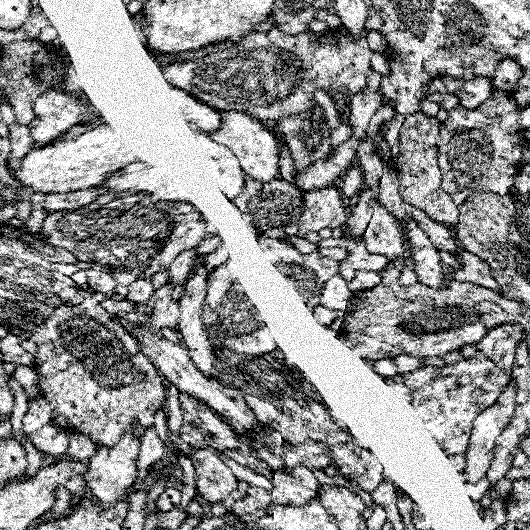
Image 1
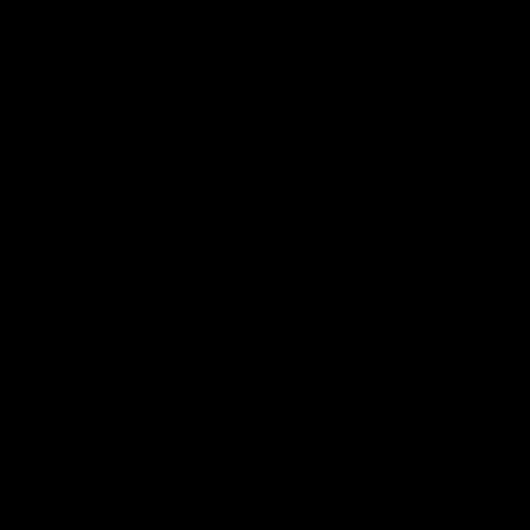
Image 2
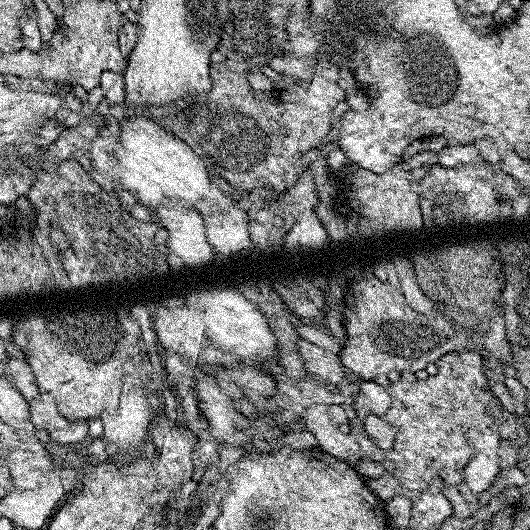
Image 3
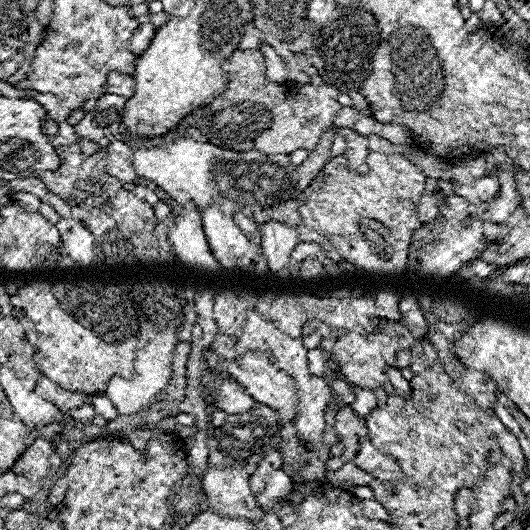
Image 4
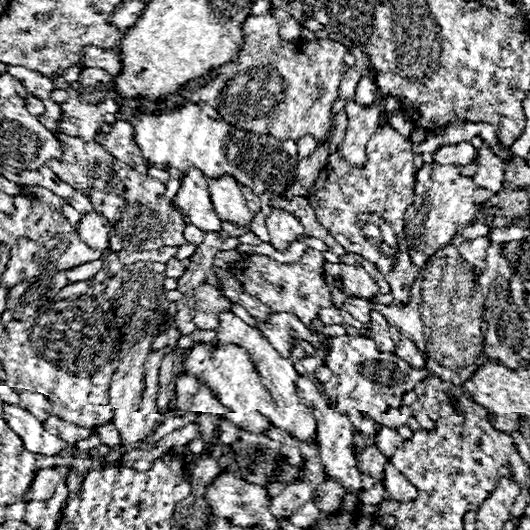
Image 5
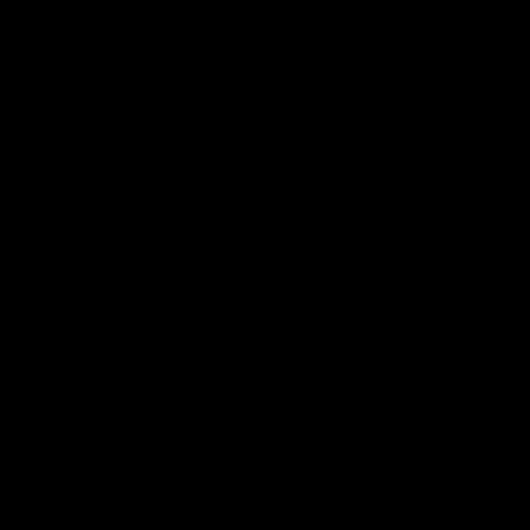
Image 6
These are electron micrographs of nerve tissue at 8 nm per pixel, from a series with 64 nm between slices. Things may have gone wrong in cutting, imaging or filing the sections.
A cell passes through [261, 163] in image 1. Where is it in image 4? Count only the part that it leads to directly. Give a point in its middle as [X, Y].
[225, 241]

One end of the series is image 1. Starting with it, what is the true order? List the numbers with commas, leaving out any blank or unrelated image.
1, 3, 5, 4

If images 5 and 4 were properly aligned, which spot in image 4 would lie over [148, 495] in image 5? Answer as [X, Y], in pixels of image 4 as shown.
[145, 474]

